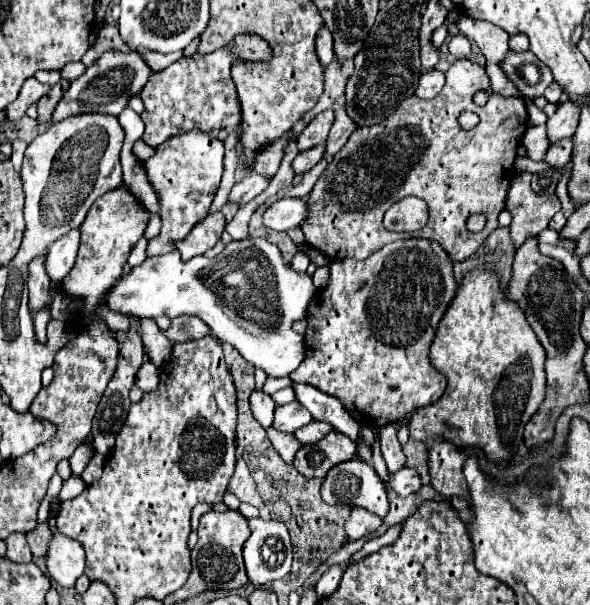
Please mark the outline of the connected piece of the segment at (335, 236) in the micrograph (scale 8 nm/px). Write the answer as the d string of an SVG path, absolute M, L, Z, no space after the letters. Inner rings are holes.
M457 59L449 67L447 83L435 99L419 99L417 95L411 95L385 121L371 127L355 129L349 141L343 145L343 149L327 165L327 169L323 171L323 175L319 177L317 185L313 187L307 199L309 219L301 227L307 243L313 249L325 253L331 261L347 259L347 257L367 259L383 245L395 239L409 239L409 237L423 237L423 239L437 241L447 251L453 263L473 255L479 249L479 245L489 237L489 233L495 231L499 225L497 217L505 207L505 197L513 179L515 149L521 145L521 139L527 131L527 107L523 99L491 93L487 103L479 107L473 103L473 95L481 89L489 89L489 77L483 65L471 59ZM461 111L477 111L477 115L481 117L481 123L471 131L463 131L457 121ZM407 195L415 195L427 201L431 211L431 221L427 223L425 229L415 233L387 231L383 227L385 211L389 209L389 205L393 205L395 201ZM473 213L487 215L487 225L479 233L471 233L465 227L467 217Z

